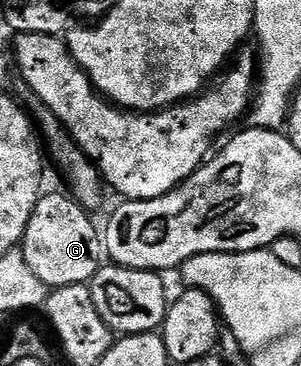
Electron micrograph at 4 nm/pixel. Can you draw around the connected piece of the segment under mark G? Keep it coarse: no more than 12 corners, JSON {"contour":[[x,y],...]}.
{"contour":[[41,196],[22,243],[49,288],[91,283],[102,265],[93,215]]}

